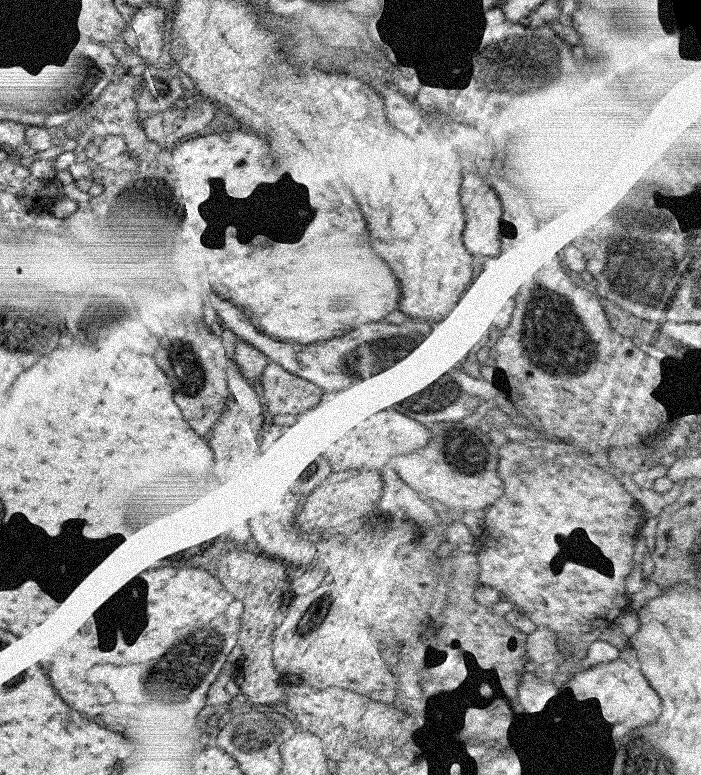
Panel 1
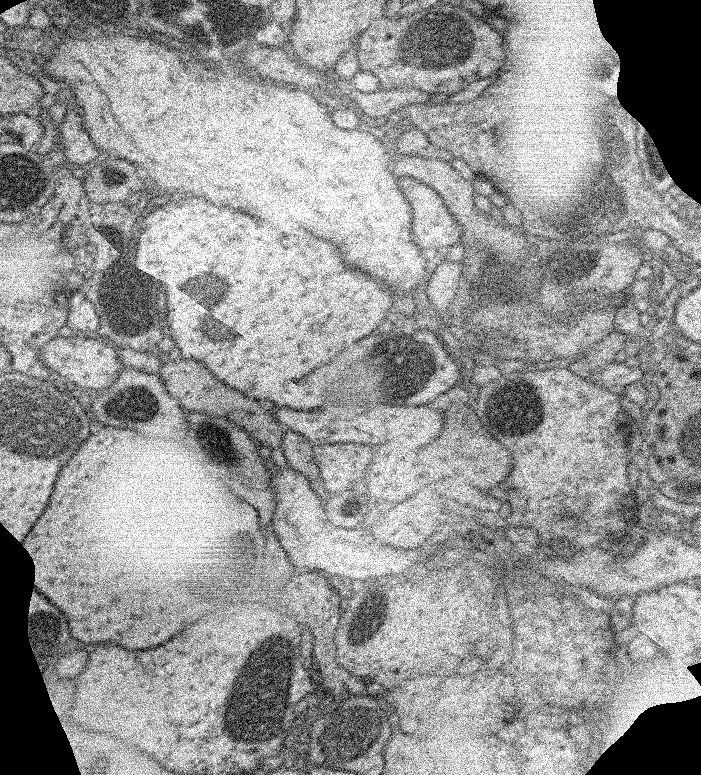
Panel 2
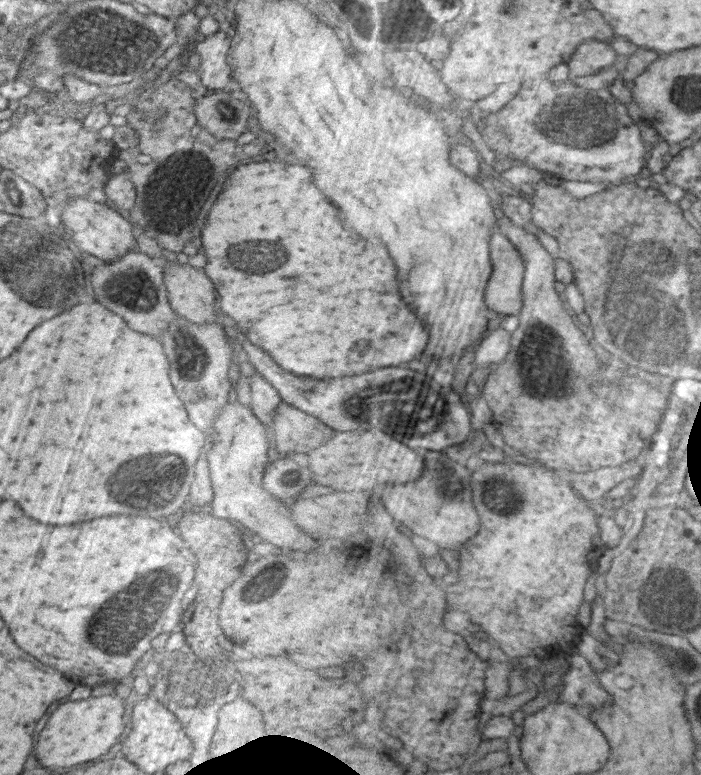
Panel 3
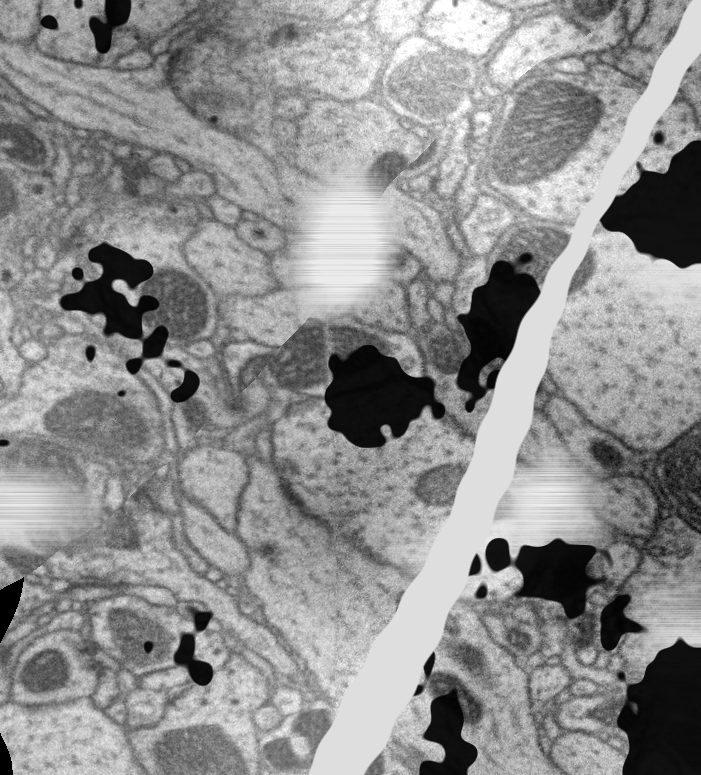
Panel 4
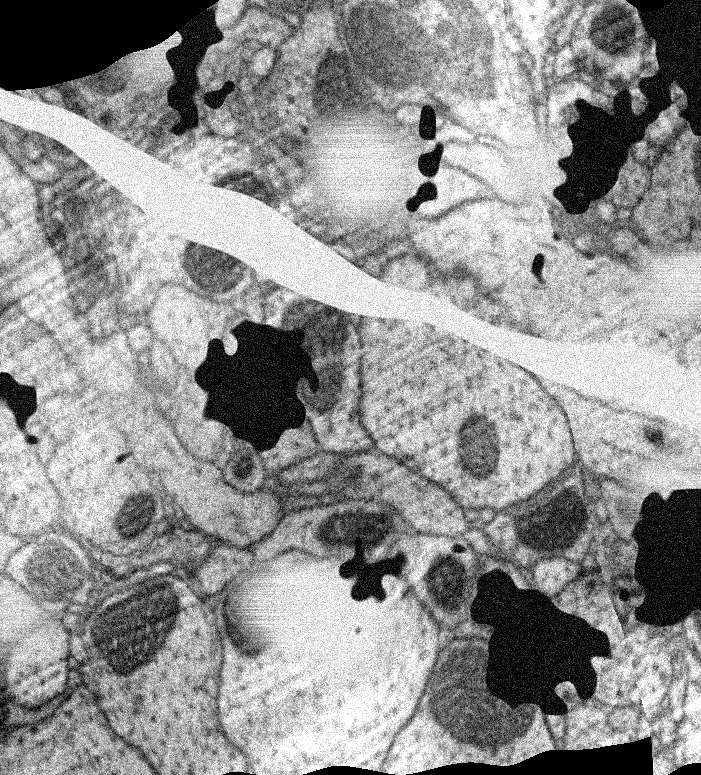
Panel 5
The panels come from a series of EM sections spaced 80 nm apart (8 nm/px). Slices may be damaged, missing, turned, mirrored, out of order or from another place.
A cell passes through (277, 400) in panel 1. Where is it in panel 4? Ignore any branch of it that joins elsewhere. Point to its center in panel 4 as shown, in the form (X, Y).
(384, 303)

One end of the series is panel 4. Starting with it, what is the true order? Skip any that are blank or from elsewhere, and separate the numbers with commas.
4, 5, 2, 3, 1

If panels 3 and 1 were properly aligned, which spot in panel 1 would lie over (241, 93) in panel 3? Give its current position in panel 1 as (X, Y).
(173, 70)

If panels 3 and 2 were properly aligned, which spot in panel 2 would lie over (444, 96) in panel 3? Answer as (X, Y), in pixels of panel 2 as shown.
(302, 71)

